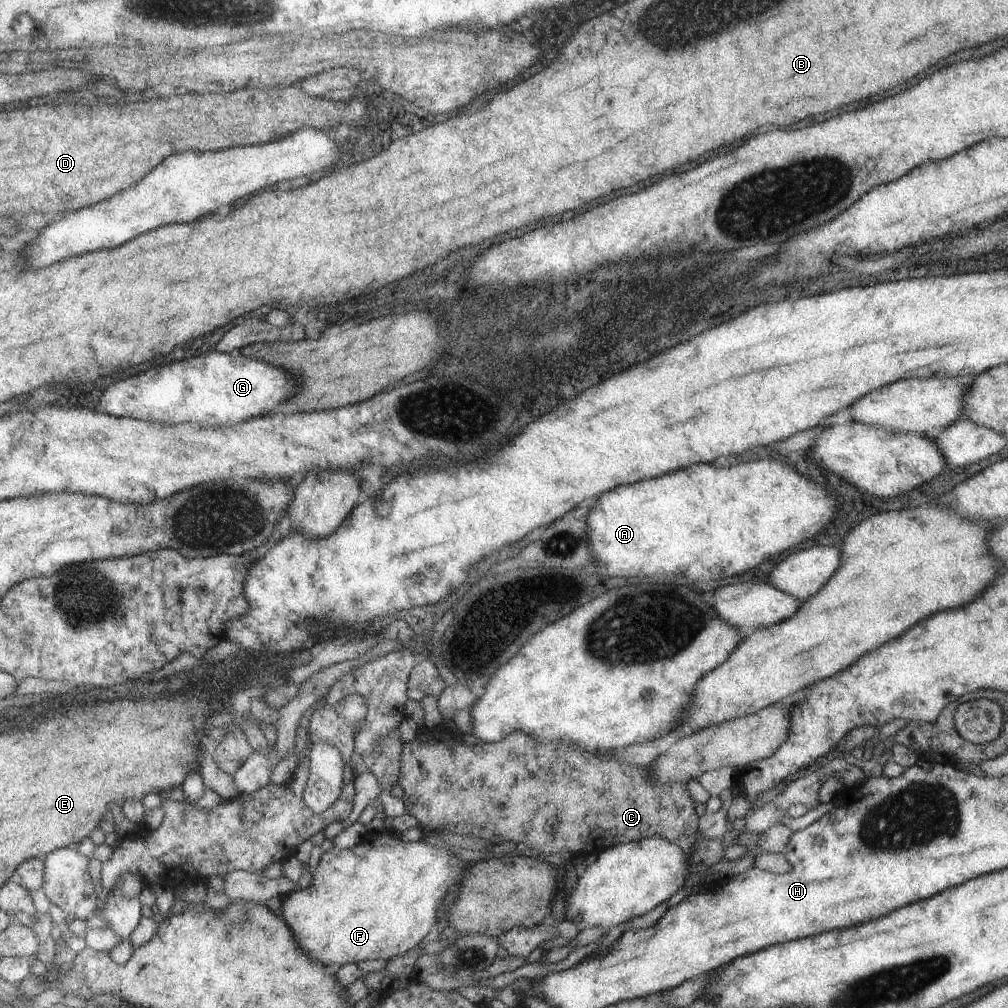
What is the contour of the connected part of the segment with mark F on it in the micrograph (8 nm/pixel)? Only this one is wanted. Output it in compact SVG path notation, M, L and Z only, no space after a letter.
M367 831L366 836L352 848L327 849L310 872L310 885L304 891L294 891L280 897L280 917L289 929L296 948L325 968L377 958L388 960L401 957L425 940L424 936L429 934L431 925L439 915L445 892L451 884L460 882L469 866L452 856L449 849L451 847L427 846L420 839L404 842L398 835L379 835L377 831Z

